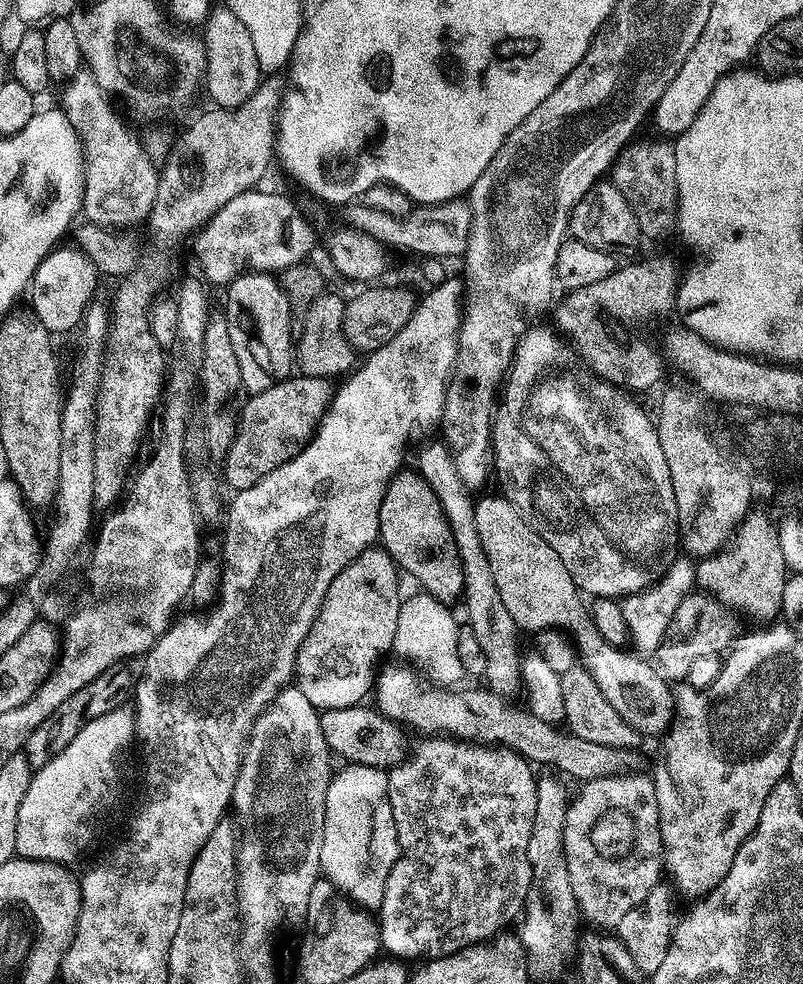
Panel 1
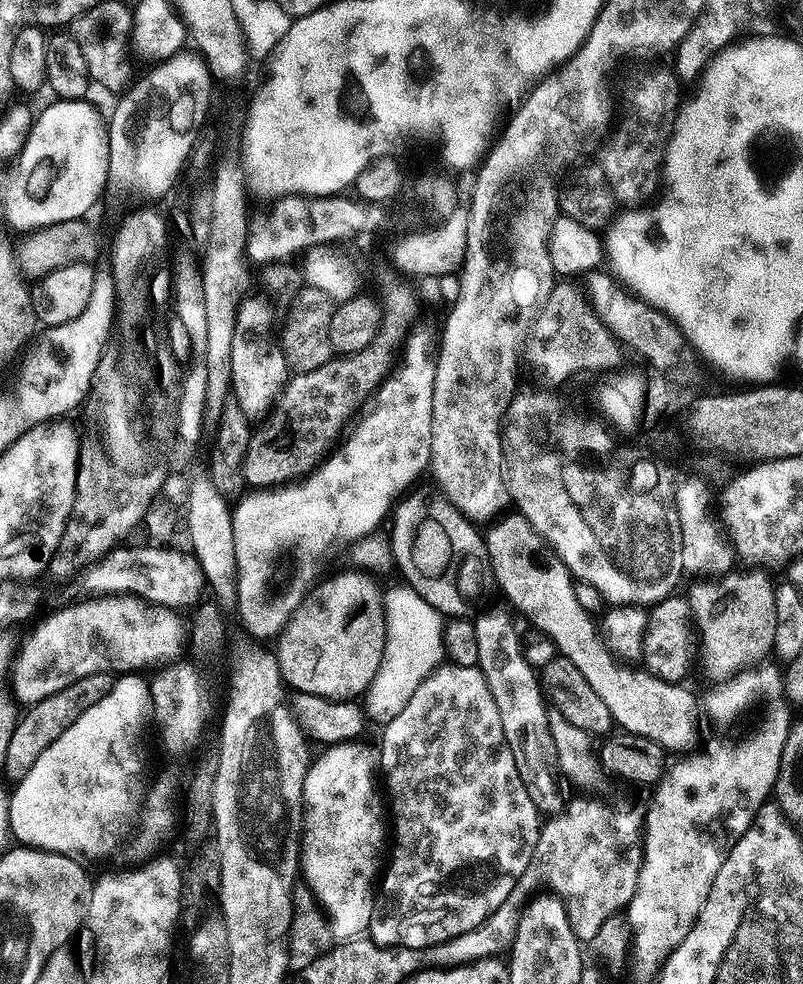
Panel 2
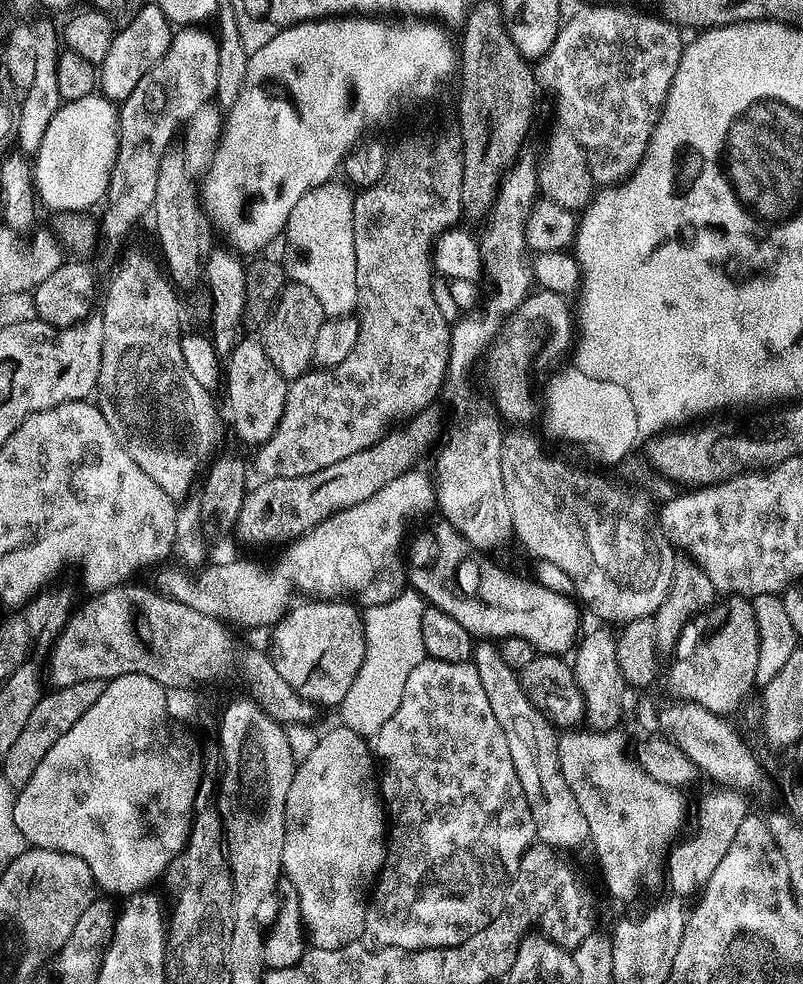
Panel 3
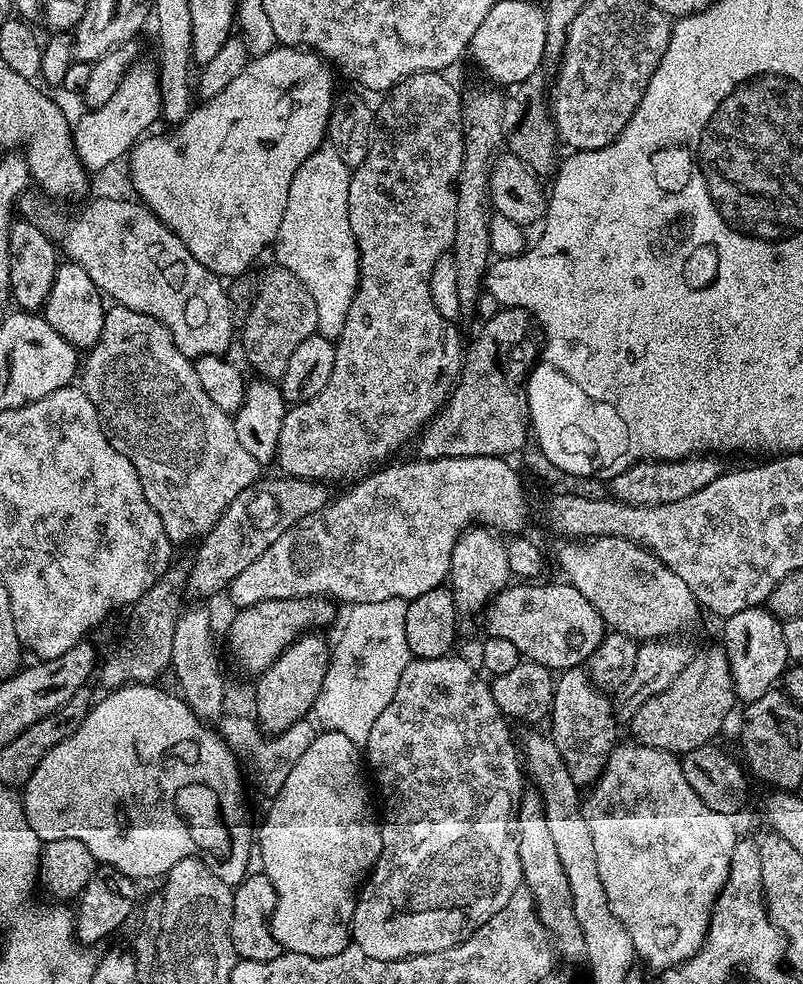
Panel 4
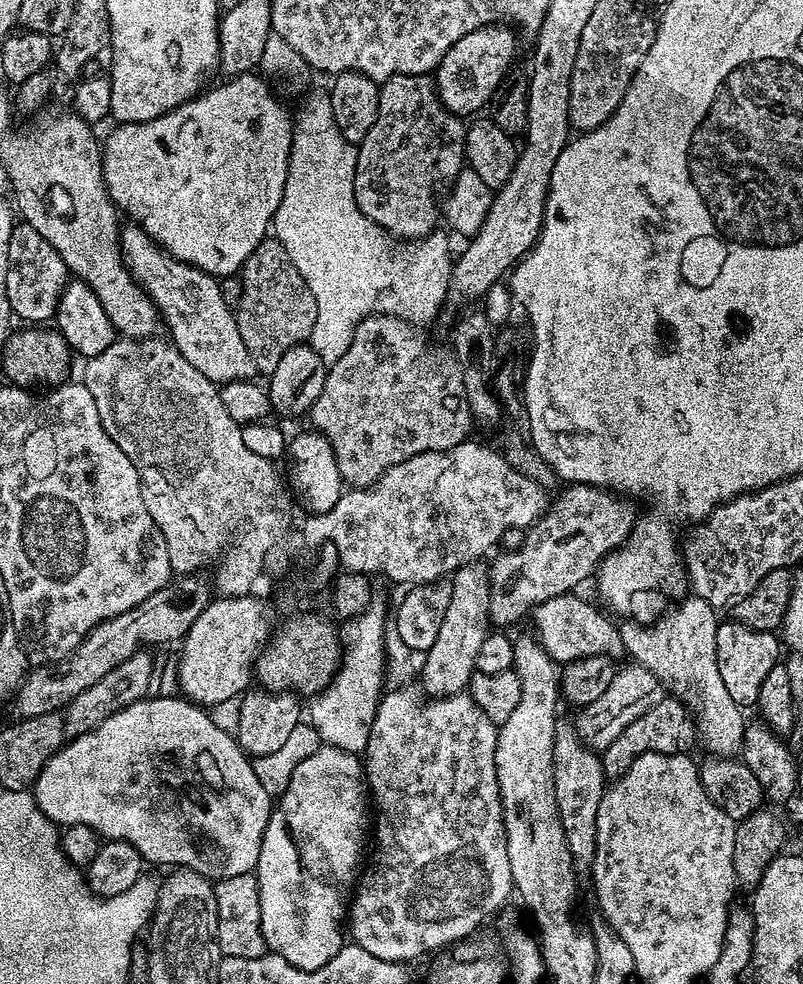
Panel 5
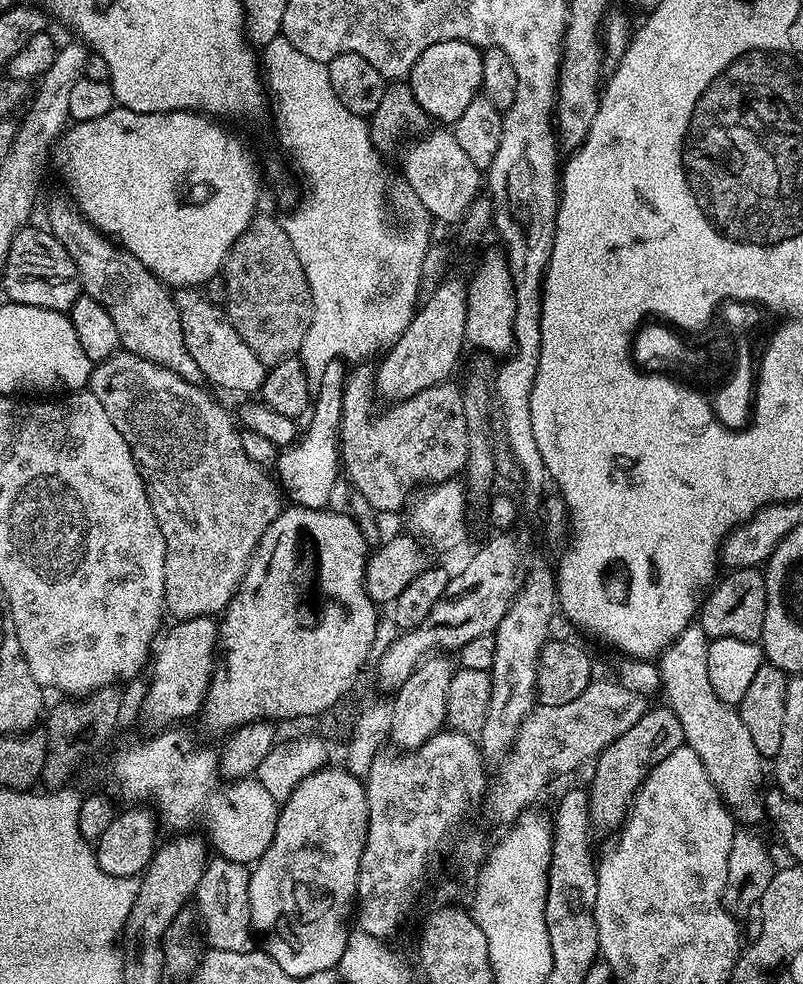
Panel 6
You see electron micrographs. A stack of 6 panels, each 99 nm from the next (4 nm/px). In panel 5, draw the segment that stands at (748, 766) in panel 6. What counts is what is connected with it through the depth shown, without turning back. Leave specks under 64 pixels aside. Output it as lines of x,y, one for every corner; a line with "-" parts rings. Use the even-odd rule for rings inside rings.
689,595
687,598
681,599
677,604
680,604
677,606
677,608
669,607
667,611
663,613
663,615
661,615
659,618
653,619
656,620
653,622
653,624
628,624
632,622
621,623
619,625
619,630
622,634
624,651
629,657
631,657
633,661
635,661
635,663
641,664
641,666
643,666
647,672
654,674
654,678
658,678
658,682
662,682
665,689
667,689
667,691
671,693
675,699
684,701
684,705
688,707
689,712
692,713
696,721
697,737
699,737
699,739
702,741
702,744
705,744
705,746
709,748
710,751
708,752
711,753
713,757
735,757
744,746
744,730
746,727
746,719
744,720
745,713
736,705
734,698
730,698
730,693
728,693
725,684
722,682
722,674
718,674
718,638
716,635
720,629
721,621
719,619
716,620
716,616
718,616
717,609
711,608
706,601
694,595

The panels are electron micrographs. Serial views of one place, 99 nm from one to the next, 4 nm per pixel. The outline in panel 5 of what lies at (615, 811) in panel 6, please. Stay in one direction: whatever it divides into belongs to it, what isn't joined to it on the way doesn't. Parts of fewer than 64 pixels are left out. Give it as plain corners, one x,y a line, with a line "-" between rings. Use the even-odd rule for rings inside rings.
665,698
658,706
646,710
642,718
634,718
608,748
603,749
604,774
609,781
615,782
626,774
626,770
642,754
647,752
683,752
691,753
692,747
698,744
696,721
683,700

